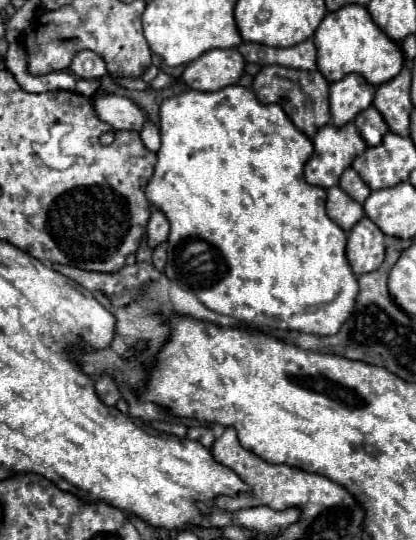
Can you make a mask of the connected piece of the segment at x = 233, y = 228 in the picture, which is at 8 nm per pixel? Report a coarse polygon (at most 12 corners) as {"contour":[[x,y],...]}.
{"contour":[[241,85],[159,107],[165,275],[335,335],[359,285],[313,143]]}

